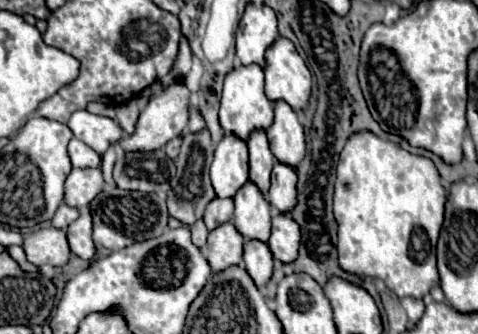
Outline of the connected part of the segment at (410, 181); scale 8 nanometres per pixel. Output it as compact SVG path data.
M368 130L354 132L340 154L334 190L338 256L346 272L380 278L398 298L422 298L436 284L436 240L444 222L446 190L430 158L410 154Z

